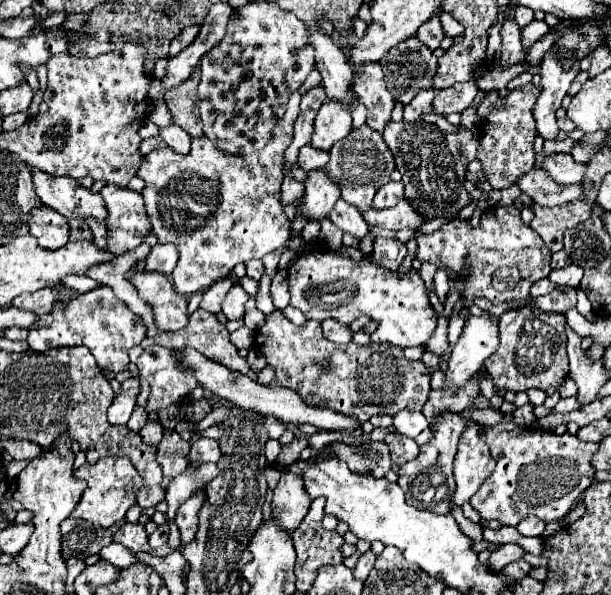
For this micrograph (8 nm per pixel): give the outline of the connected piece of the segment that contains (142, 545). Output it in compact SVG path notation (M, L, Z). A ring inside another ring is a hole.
M124 523L120 531L114 535L114 541L124 545L132 553L146 553L148 547L148 533L142 523Z

